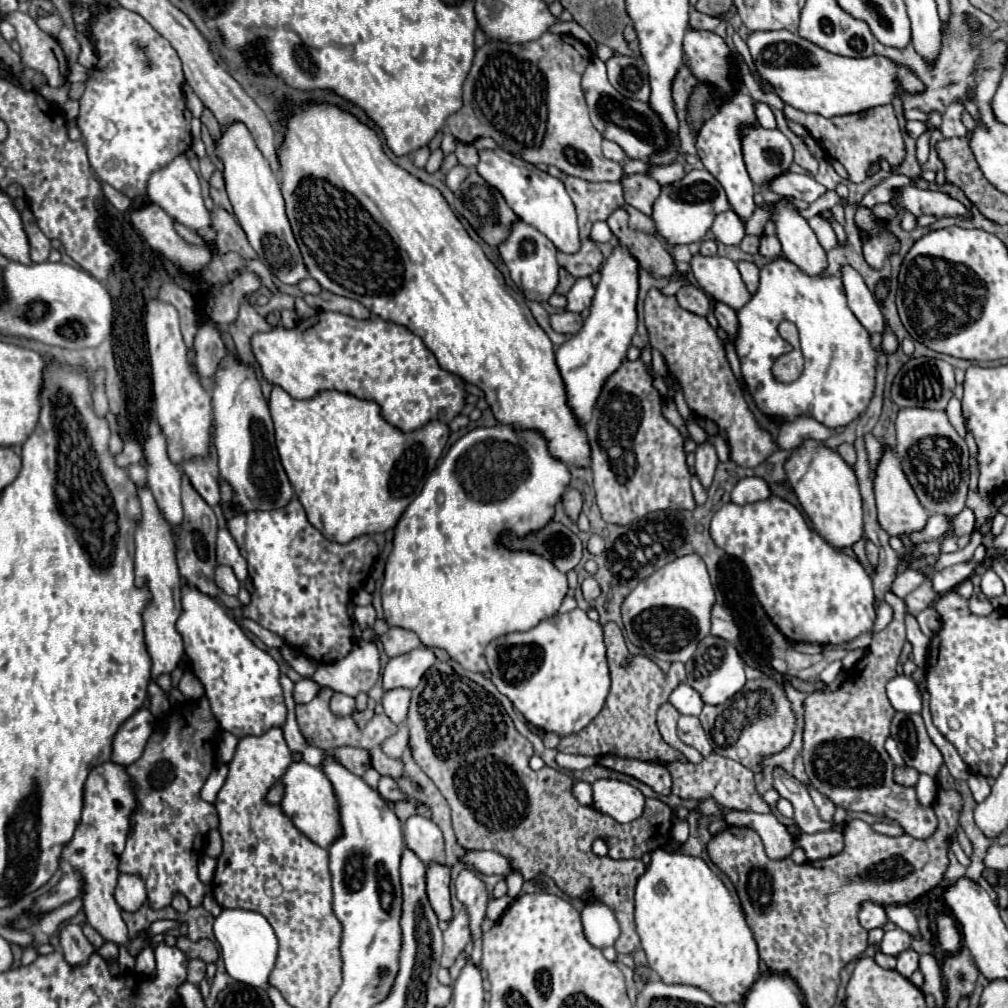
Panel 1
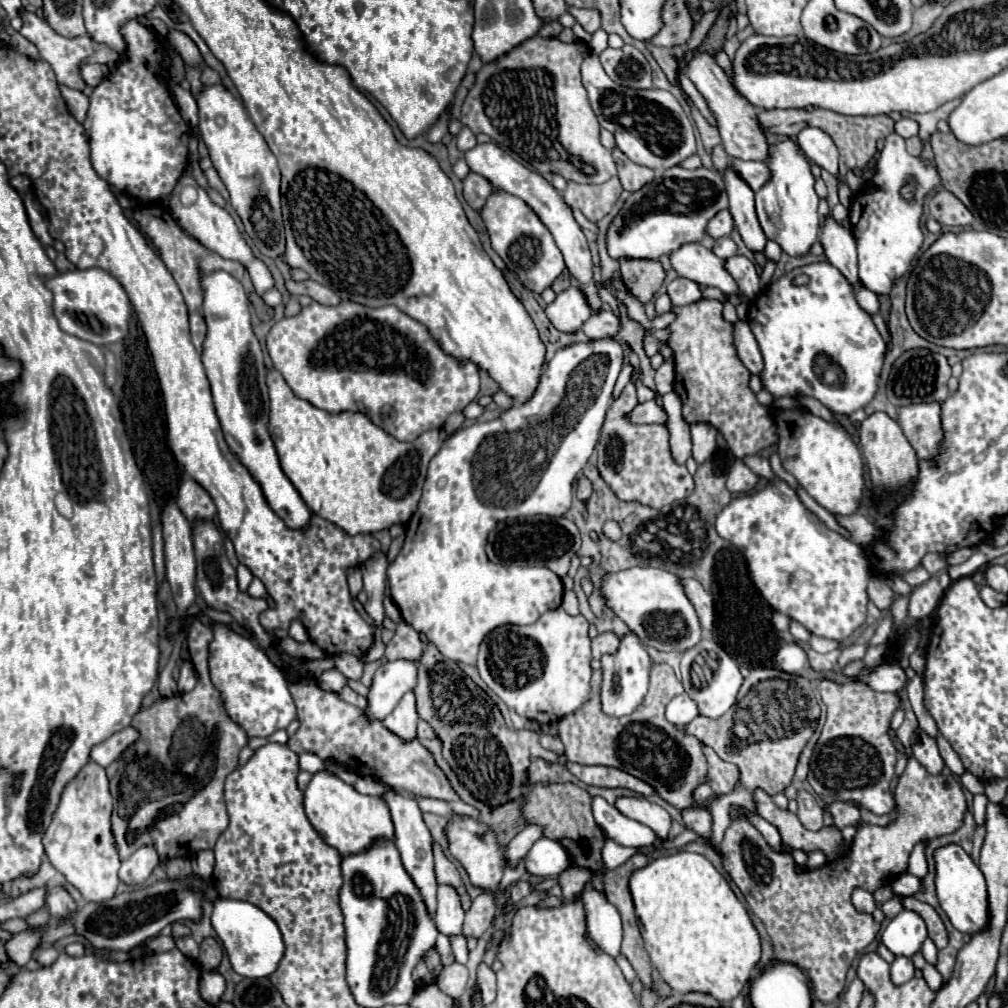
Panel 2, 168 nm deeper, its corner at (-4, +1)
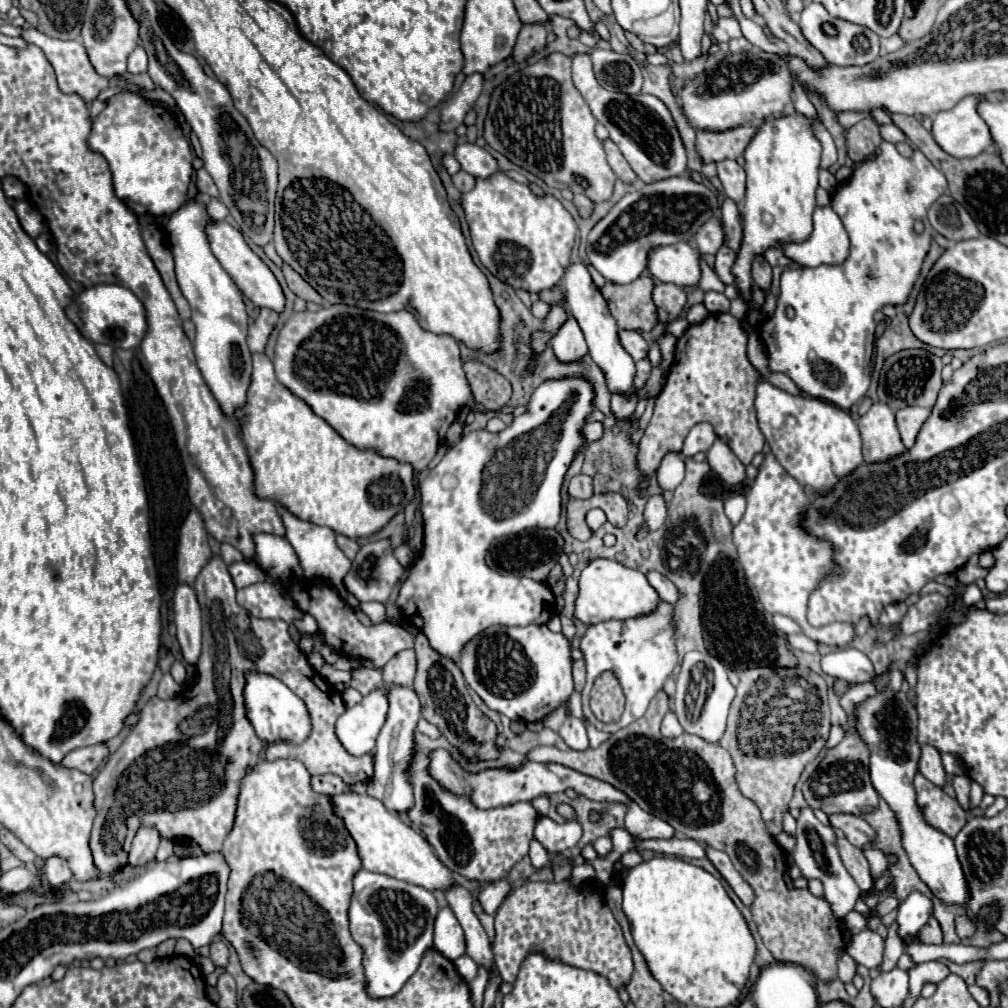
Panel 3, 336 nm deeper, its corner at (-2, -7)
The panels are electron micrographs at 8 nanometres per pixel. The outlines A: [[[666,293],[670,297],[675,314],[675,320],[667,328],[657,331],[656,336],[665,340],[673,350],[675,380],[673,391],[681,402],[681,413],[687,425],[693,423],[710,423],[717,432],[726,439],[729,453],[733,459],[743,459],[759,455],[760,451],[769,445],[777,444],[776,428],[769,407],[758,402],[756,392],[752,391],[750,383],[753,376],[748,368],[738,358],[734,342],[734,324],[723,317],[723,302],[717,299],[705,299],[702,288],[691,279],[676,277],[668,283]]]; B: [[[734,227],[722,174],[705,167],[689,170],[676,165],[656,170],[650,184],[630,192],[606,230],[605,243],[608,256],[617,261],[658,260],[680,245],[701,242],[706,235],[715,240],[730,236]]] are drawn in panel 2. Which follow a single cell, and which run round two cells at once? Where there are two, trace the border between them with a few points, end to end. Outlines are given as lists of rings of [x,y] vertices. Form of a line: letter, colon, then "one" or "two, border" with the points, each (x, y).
A: two, border (702, 298), (690, 304), (673, 307)
B: two, border (728, 208), (720, 210), (707, 223), (705, 227), (706, 234)

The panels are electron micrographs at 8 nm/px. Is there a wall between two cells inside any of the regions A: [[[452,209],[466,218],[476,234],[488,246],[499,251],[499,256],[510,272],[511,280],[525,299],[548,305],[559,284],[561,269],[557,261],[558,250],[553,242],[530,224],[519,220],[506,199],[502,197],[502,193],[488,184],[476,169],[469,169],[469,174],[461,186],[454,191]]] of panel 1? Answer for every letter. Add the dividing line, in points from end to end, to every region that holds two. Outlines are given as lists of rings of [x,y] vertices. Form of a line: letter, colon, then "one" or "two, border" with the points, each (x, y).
A: two, border (518, 219), (513, 224), (505, 240), (496, 248)

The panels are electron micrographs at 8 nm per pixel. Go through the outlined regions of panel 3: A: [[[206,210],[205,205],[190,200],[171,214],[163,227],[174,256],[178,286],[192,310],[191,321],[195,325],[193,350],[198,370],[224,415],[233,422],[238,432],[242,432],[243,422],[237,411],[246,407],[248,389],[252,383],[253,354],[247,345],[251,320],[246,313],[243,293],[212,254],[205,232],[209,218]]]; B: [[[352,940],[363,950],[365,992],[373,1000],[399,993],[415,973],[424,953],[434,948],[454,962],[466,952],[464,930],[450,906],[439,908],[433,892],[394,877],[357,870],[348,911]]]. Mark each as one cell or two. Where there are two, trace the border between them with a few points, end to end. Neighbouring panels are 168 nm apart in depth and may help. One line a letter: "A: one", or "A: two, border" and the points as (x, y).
A: one
B: two, border (439, 908), (432, 930), (433, 947)

